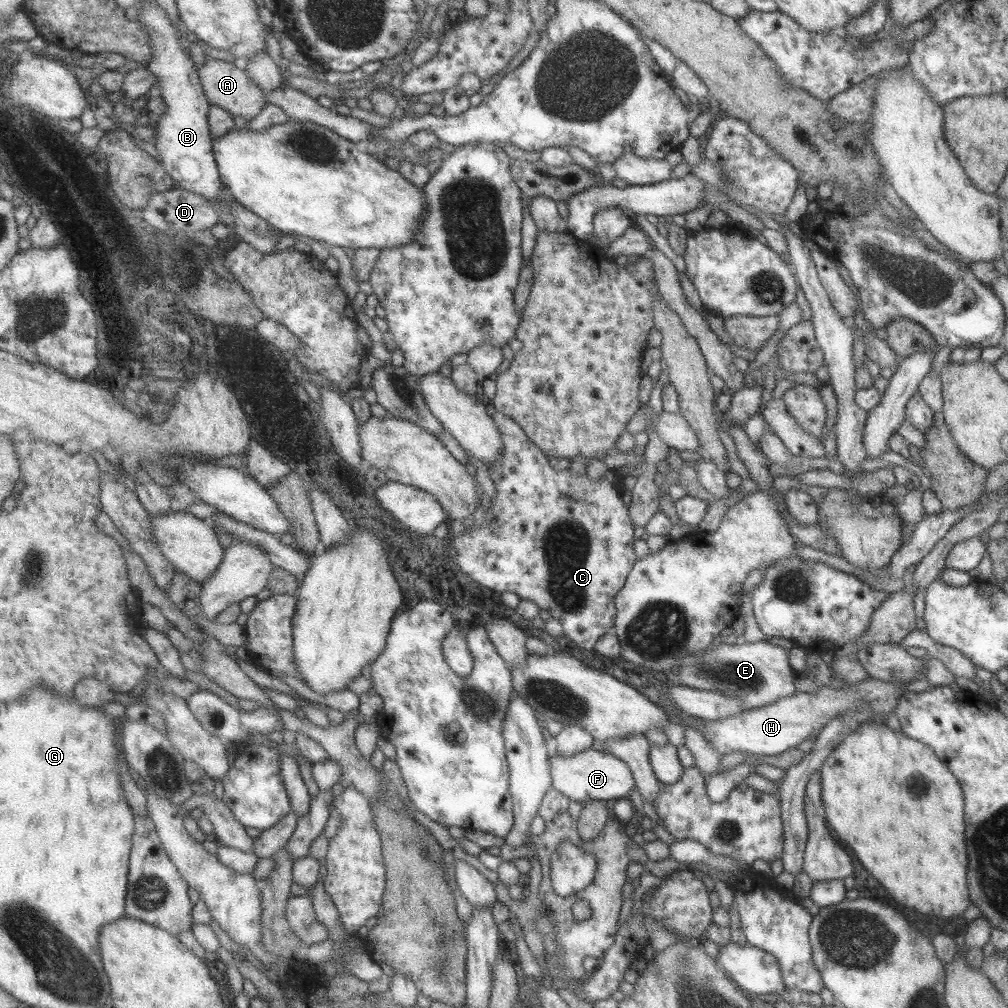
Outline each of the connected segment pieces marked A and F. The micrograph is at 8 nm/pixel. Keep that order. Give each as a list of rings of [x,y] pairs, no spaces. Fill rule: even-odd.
[[[209,57],[206,58],[206,63],[203,63],[198,71],[211,105],[221,106],[231,113],[233,118],[234,116],[242,116],[246,120],[253,120],[268,104],[265,92],[260,86],[257,86],[243,64]]]
[[[591,747],[575,755],[553,755],[551,768],[553,787],[575,803],[587,803],[591,800],[610,803],[613,798],[627,798],[634,786],[633,772],[622,759]]]

